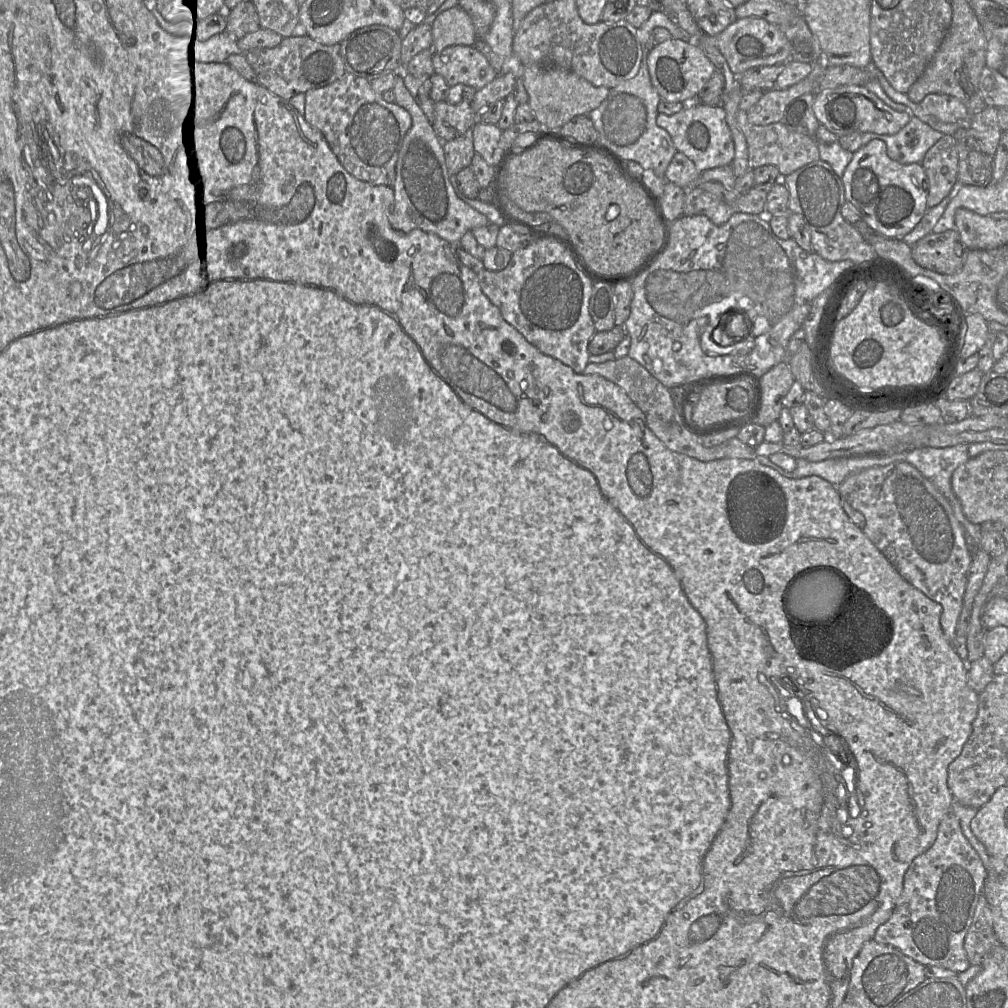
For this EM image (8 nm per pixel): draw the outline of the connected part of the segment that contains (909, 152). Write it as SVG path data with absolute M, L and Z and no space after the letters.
M918 117L910 121L896 134L883 135L862 133L862 147L874 139L882 140L887 146L887 155L903 164L922 163L927 151L942 138L943 134L932 129Z

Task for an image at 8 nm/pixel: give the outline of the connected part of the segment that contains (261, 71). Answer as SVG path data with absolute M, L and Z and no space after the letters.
M308 35L286 37L276 47L257 48L244 54L256 74L256 82L285 100L325 87L346 73L340 44L324 45Z

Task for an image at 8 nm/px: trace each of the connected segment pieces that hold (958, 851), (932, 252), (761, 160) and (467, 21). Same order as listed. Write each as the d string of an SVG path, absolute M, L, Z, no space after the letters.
M949 812L941 820L933 845L917 856L904 875L904 886L890 918L880 925L873 939L891 945L924 966L938 966L961 973L971 964L964 949L964 940L972 924L978 901L983 894L989 873L964 836L959 819Z
M956 229L930 233L918 240L911 250L918 265L945 275L960 272L968 252Z
M739 110L737 114L737 122L747 142L748 167L750 170L760 166L772 165L778 168L782 178L811 162L820 160L815 137L790 130L782 122L764 126L753 125L748 120L747 112L743 110Z
M459 6L437 16L432 24L433 53L453 45L473 46L477 41L475 28L468 13Z

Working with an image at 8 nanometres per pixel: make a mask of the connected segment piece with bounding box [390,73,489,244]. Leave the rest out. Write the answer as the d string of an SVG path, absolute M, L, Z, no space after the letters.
M402 73L398 74L393 91L397 105L411 115L412 125L404 137L396 163L396 177L392 186L394 206L390 224L397 232L409 233L413 229L420 229L436 234L451 244L459 244L466 232L488 225L489 220L455 194L446 166L443 142L406 88Z

